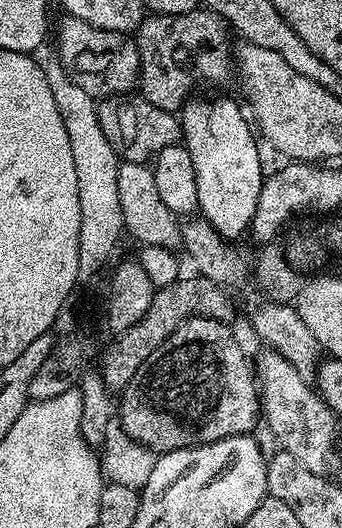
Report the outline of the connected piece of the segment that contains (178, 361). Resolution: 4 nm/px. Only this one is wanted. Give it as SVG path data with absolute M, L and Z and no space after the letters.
M191 318L189 321L185 321L178 330L175 330L165 342L159 344L159 347L156 347L151 355L147 356L146 362L139 367L134 378L119 393L119 420L123 429L127 431L127 435L131 435L131 439L135 439L135 443L141 443L143 447L152 449L154 453L160 455L171 451L179 451L180 449L210 445L223 440L224 437L239 437L254 432L252 429L256 427L257 421L259 425L259 418L262 416L259 385L255 380L250 358L249 361L245 358L240 343L233 338L233 333L229 328L230 326L226 322L216 321L213 318Z

